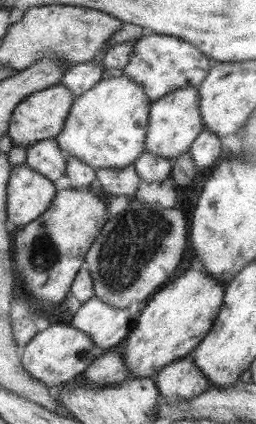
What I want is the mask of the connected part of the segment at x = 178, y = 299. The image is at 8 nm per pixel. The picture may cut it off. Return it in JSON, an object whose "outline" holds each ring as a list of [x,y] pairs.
{"outline":[[[203,268],[186,270],[144,303],[140,316],[122,344],[114,352],[96,356],[80,377],[88,386],[101,388],[119,384],[130,377],[151,377],[165,365],[192,354],[216,322],[226,284],[210,276]]]}

